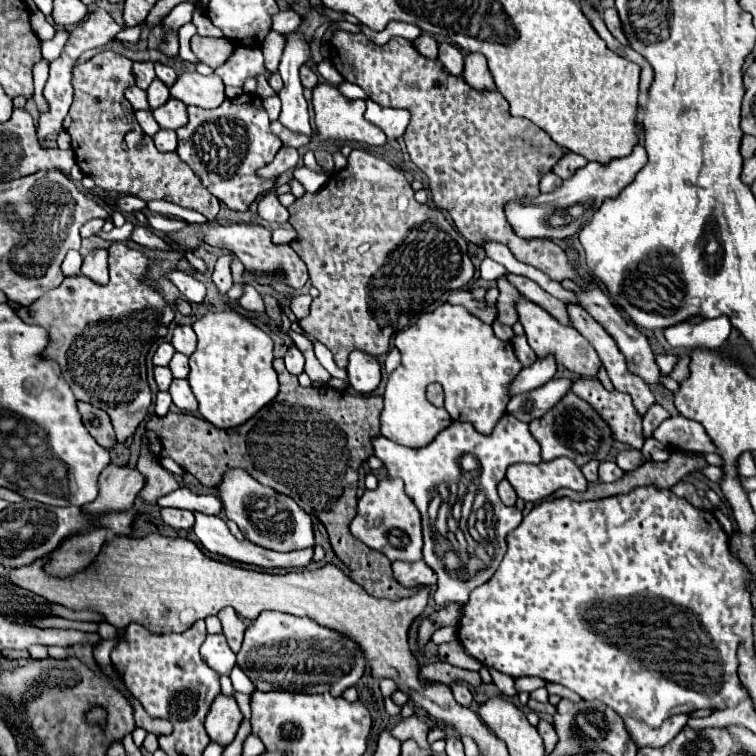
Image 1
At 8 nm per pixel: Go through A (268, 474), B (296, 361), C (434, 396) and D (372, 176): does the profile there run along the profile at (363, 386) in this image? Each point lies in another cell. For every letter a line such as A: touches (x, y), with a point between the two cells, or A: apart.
A: touches (357, 393)
B: apart
C: apart
D: touches (361, 351)

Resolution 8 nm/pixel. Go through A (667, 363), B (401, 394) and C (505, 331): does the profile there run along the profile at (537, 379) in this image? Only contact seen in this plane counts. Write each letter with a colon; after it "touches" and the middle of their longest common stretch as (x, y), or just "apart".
A: apart
B: touches (513, 380)
C: apart

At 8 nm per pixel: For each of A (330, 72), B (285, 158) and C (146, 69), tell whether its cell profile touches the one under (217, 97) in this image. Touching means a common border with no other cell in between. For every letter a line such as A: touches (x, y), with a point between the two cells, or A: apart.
A: apart
B: apart
C: apart

